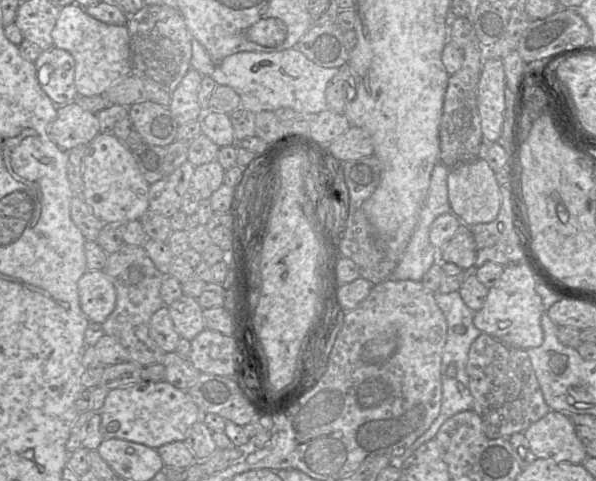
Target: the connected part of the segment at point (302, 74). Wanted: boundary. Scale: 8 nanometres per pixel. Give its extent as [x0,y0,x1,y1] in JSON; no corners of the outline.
[191,39,339,115]

